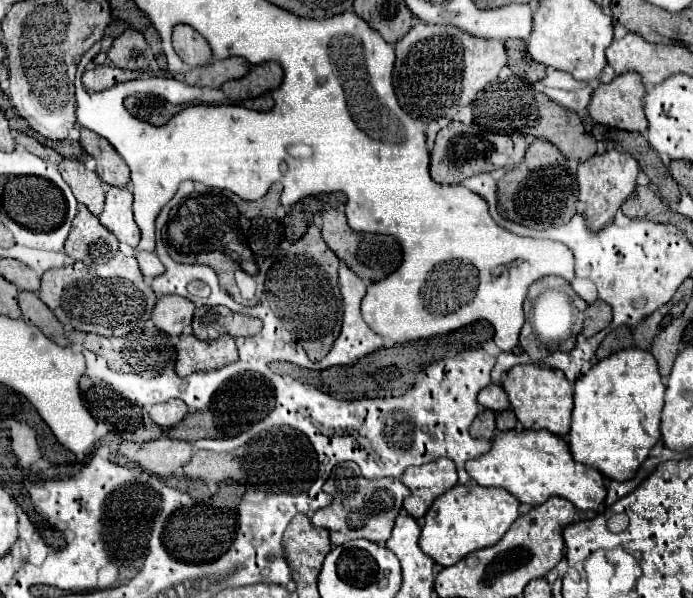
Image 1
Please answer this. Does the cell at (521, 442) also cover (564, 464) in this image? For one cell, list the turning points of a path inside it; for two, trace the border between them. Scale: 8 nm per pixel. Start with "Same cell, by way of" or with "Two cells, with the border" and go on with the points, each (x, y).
Same cell, by way of (523, 452), (549, 470)

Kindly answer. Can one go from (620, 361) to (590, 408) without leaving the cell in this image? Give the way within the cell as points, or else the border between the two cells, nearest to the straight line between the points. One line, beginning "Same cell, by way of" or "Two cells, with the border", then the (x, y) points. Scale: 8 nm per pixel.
Same cell, by way of (615, 379), (623, 400)

